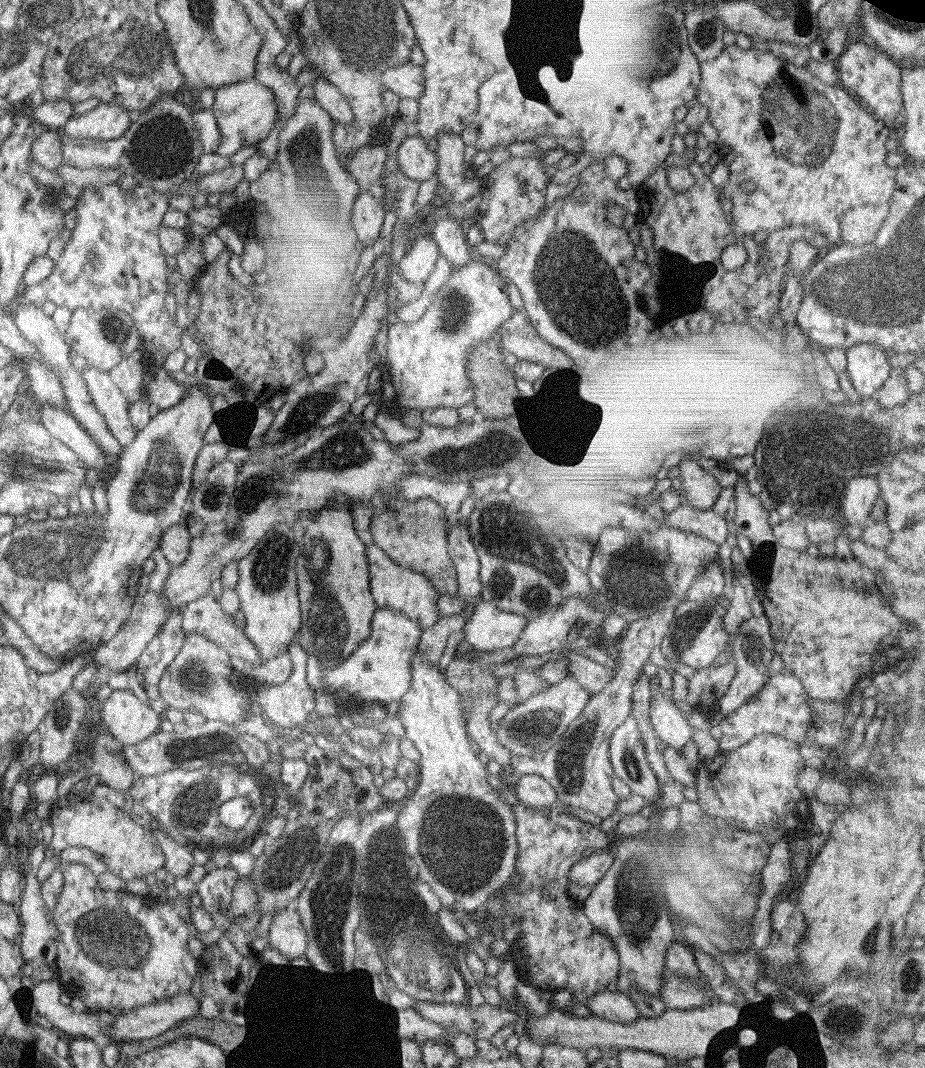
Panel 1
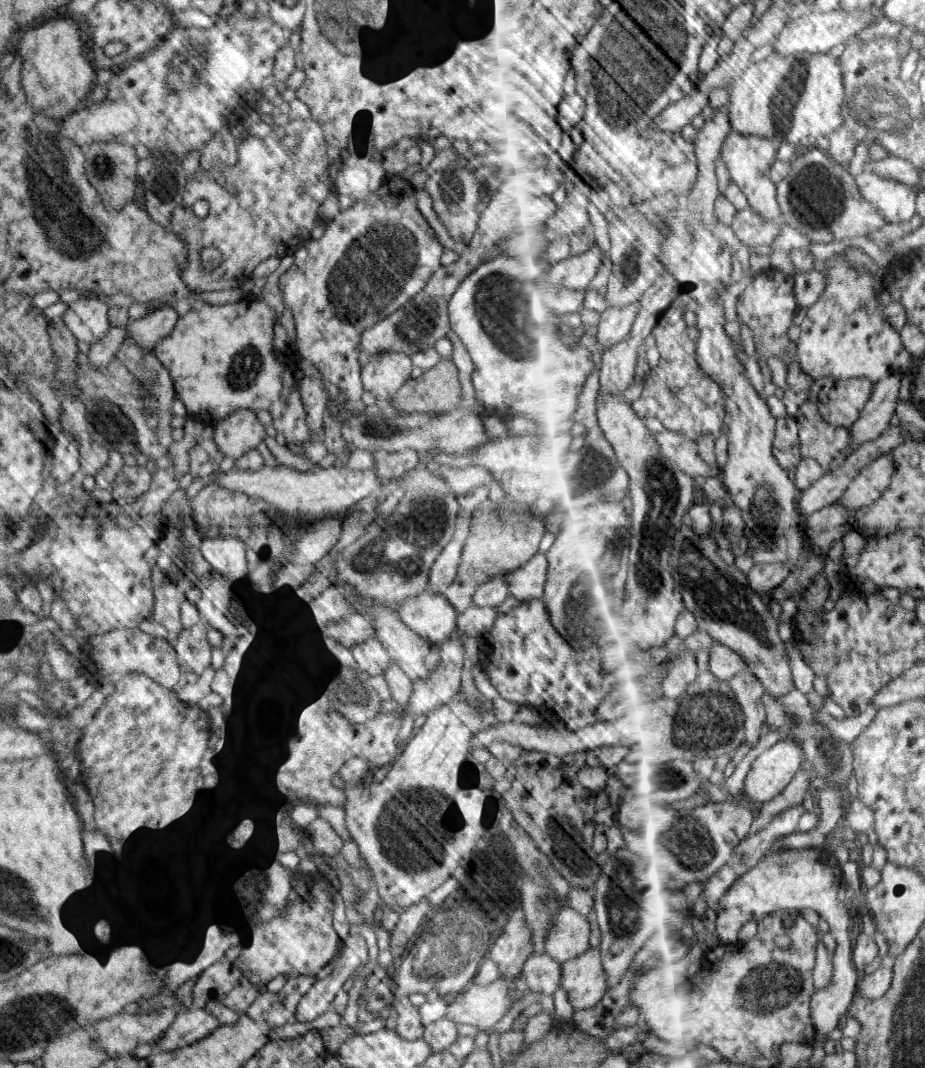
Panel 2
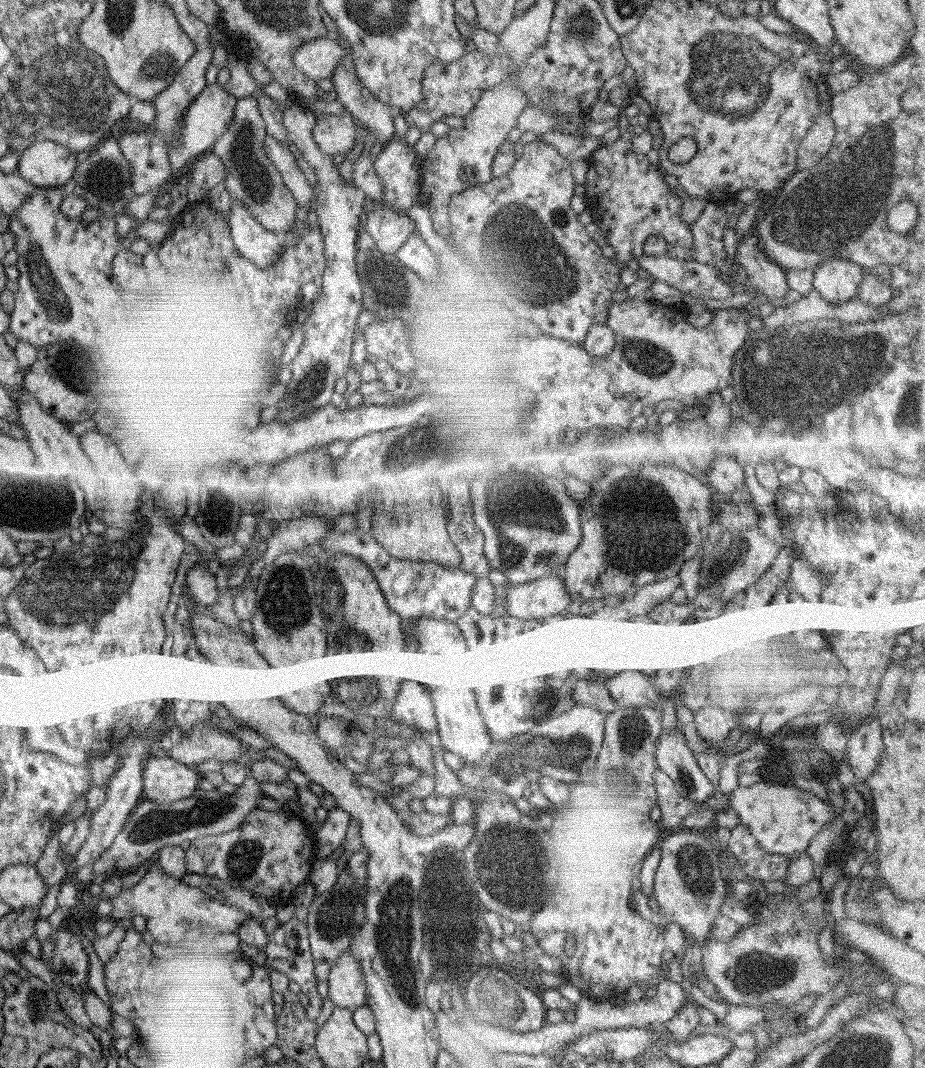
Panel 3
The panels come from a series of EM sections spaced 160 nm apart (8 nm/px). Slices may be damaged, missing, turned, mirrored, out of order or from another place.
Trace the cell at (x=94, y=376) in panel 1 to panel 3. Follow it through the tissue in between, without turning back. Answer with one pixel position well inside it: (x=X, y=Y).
(x=103, y=449)

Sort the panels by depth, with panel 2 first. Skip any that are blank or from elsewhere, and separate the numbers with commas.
2, 1, 3

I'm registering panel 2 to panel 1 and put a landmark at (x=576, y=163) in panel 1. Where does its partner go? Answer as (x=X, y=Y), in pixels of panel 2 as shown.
(x=398, y=142)

